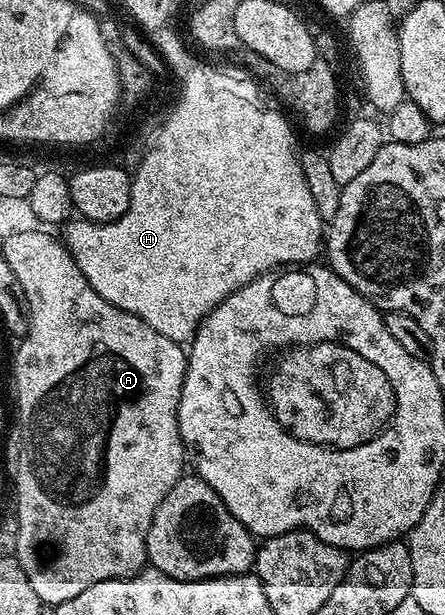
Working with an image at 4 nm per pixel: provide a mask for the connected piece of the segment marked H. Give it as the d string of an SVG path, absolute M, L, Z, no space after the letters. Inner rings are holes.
M186 89L183 103L177 108L176 115L173 115L171 123L168 123L167 130L163 133L163 138L159 146L148 155L147 162L144 162L143 170L140 170L136 187L133 189L135 195L132 201L132 210L128 214L123 214L109 223L95 223L89 219L73 217L63 224L62 242L68 248L78 269L82 269L82 277L90 281L90 289L98 293L110 305L146 321L150 329L158 329L162 337L170 337L170 341L181 345L191 344L195 337L200 323L208 316L212 310L227 295L242 289L250 281L254 281L265 273L275 272L277 269L287 268L289 265L308 265L313 262L316 254L321 254L322 244L326 239L326 223L321 219L318 209L314 206L314 196L310 194L309 187L306 186L306 177L302 177L302 165L300 164L300 151L298 147L288 147L288 145L298 145L288 143L290 137L282 131L282 125L276 123L264 123L262 117L258 119L244 119L246 115L240 111L244 105L206 105L206 89Z

